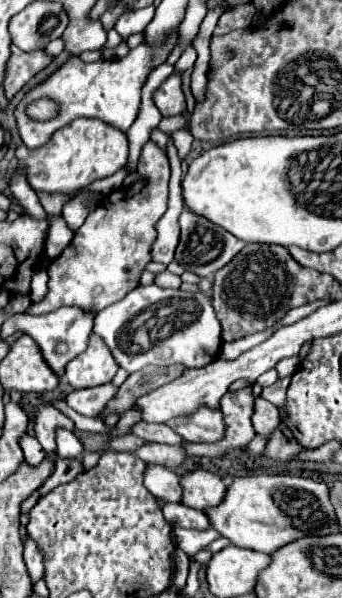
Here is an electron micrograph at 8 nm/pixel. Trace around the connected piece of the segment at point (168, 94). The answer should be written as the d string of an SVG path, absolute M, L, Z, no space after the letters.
M172 73L160 85L160 89L154 93L154 101L156 101L156 105L158 105L158 109L160 109L160 113L164 117L184 113L184 109L186 109L186 97L184 97L184 91L182 91L180 75Z

